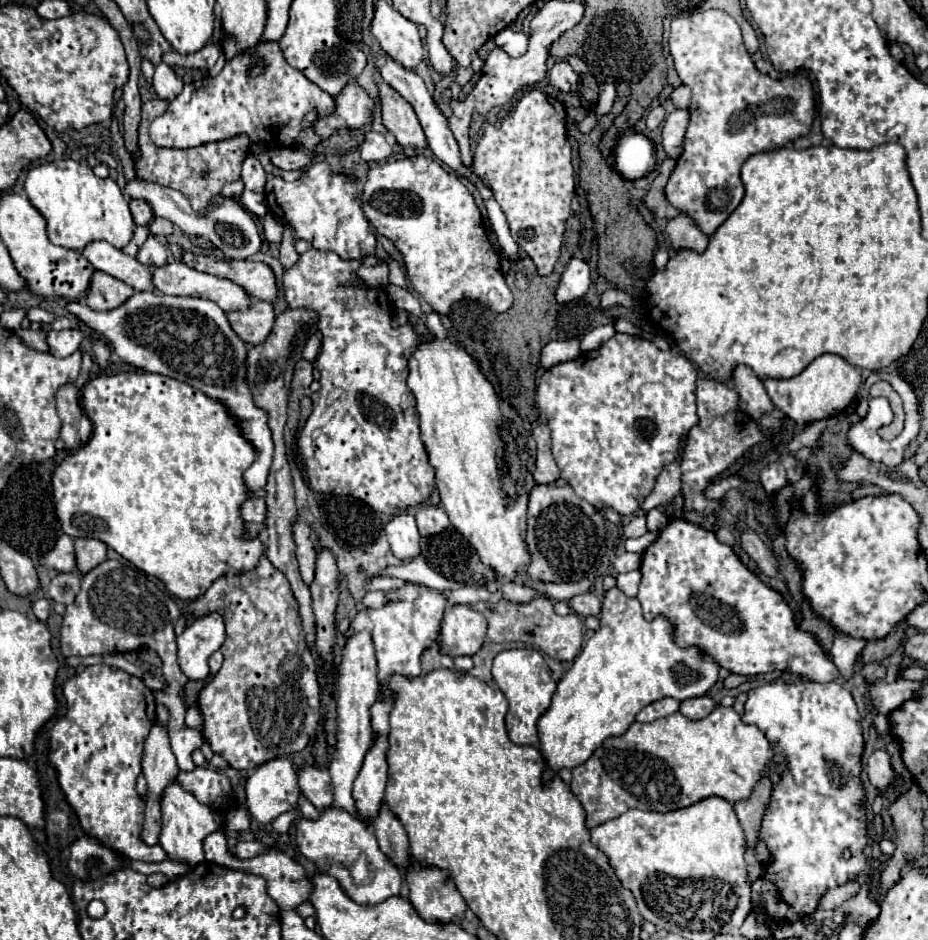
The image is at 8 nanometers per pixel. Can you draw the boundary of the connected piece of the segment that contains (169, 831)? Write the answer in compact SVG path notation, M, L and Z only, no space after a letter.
M174 781L164 789L162 797L162 831L160 831L160 847L166 851L170 861L186 863L190 867L196 867L204 861L204 839L218 829L222 823L220 815L212 811L208 805L196 801L190 793L180 789L180 785Z

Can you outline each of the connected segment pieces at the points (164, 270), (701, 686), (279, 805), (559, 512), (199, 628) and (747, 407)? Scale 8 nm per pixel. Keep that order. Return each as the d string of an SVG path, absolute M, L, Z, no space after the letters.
M172 261L162 267L156 267L152 275L152 283L158 291L168 295L210 299L218 303L220 309L224 311L246 309L250 305L250 295L236 283L190 269L182 261Z
M616 587L606 591L600 615L600 629L586 641L582 653L574 659L572 667L558 681L548 711L538 719L538 749L546 763L542 781L550 783L560 769L574 769L586 763L608 737L620 737L622 733L626 733L626 729L634 723L634 717L648 703L664 697L686 701L704 695L718 681L718 669L720 667L700 649L680 649L672 641L672 625L668 619L656 617L654 621L646 621L636 599L626 597Z
M276 759L260 765L246 781L246 807L252 819L260 825L272 823L278 815L282 815L284 811L290 811L296 805L298 795L300 795L300 789L296 781L296 769L288 759Z
M556 479L554 483L548 485L536 485L530 493L528 501L528 535L526 535L526 545L530 551L530 567L526 567L528 575L536 581L544 583L576 583L596 571L600 565L604 553L606 553L606 525L604 525L602 513L592 507L588 501L580 499L574 489L568 483L562 483L562 479Z
M220 613L198 617L178 637L178 663L188 679L208 677L208 659L224 643L224 619Z
M736 365L732 371L730 385L740 397L740 411L748 413L752 419L756 419L756 417L760 417L760 413L766 413L768 409L772 409L772 401L766 395L762 381L750 367Z

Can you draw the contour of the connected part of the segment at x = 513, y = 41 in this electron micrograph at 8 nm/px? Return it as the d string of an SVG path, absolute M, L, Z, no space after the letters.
M510 27L502 29L496 37L494 37L494 43L504 49L510 57L520 57L522 53L526 53L526 47L528 47L528 37L520 31L512 31Z

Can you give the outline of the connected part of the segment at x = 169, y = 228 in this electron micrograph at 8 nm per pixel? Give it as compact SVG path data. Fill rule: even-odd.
M156 217L150 225L150 233L154 236L167 236L174 233L174 225L168 220Z

